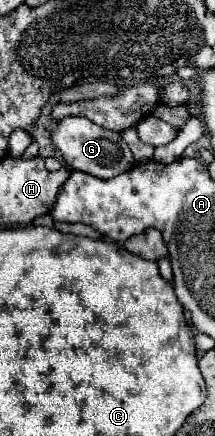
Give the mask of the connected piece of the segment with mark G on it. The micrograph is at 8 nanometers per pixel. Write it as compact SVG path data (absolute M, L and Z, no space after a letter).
M67 116L65 120L59 120L55 130L51 132L51 142L57 146L57 150L61 150L63 160L69 168L87 172L87 174L103 178L103 180L119 176L121 172L127 172L135 164L133 154L129 152L129 146L121 140L121 136L117 132L101 128L83 116L77 116L77 118Z

